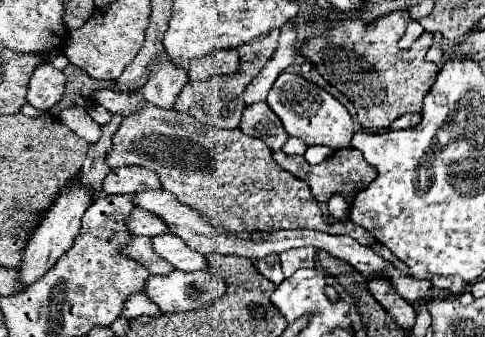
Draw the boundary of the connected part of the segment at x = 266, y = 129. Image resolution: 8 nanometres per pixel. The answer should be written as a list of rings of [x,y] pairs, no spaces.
[[[260,102],[260,104],[252,104],[244,110],[242,114],[242,122],[240,122],[240,128],[244,134],[248,136],[254,136],[254,138],[260,138],[264,140],[264,144],[276,152],[280,150],[286,140],[290,138],[284,130],[284,126],[280,124],[280,118],[270,110],[270,106],[266,102]]]

